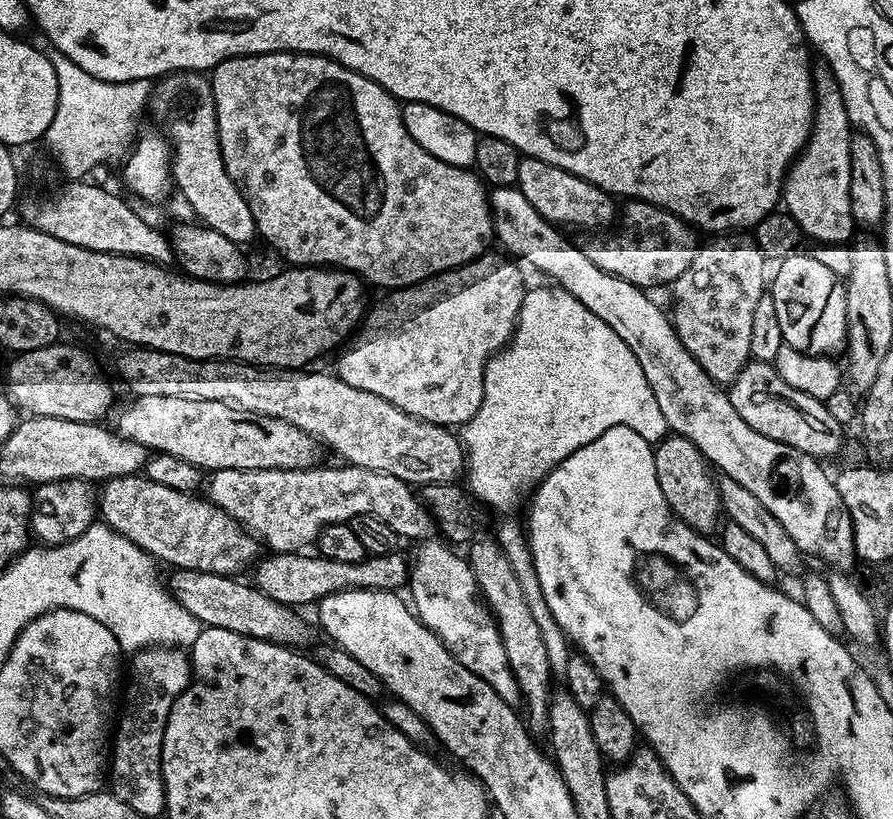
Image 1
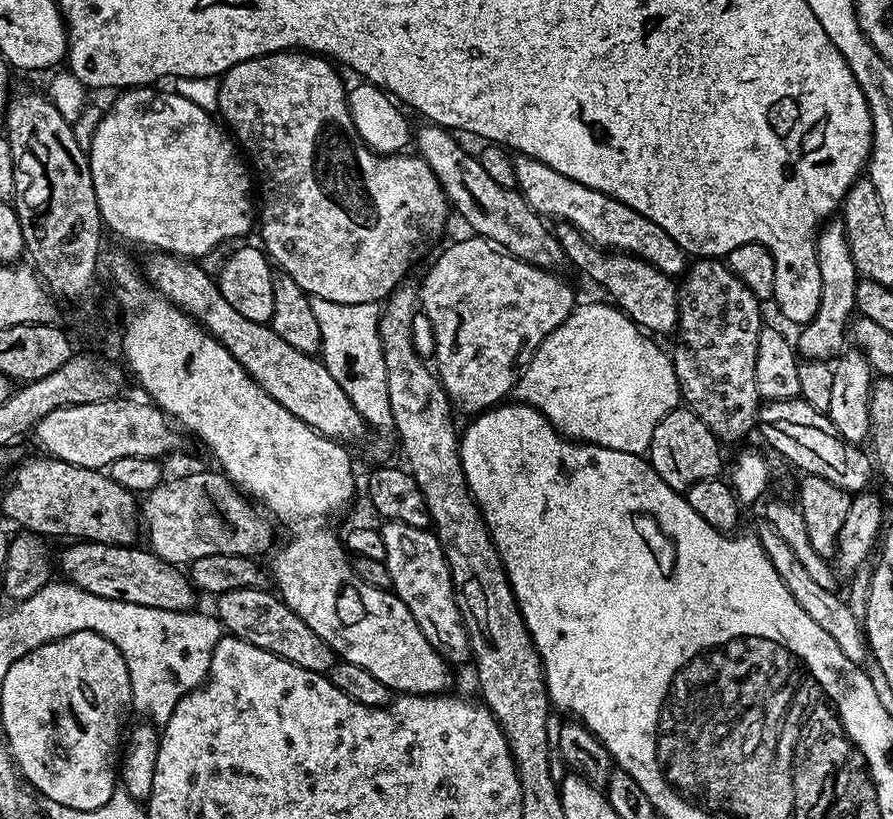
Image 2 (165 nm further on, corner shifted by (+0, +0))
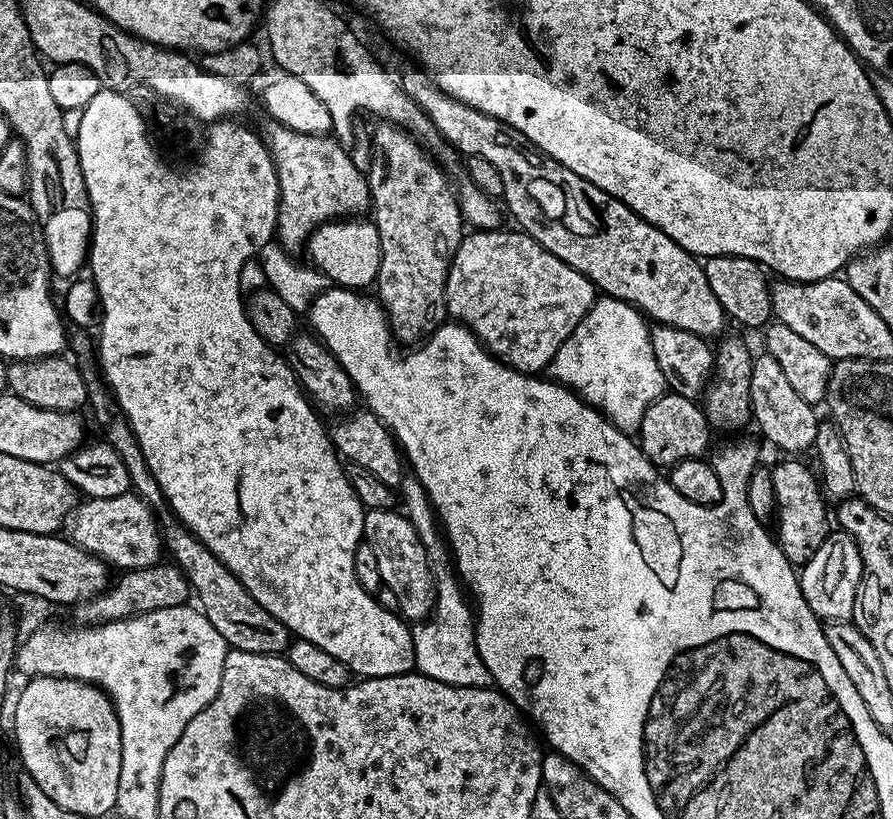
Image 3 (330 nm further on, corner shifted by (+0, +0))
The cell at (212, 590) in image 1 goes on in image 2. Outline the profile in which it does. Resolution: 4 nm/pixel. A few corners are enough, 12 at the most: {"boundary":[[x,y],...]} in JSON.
{"boundary":[[72,542],[58,572],[90,594],[188,614],[198,591],[144,546]]}

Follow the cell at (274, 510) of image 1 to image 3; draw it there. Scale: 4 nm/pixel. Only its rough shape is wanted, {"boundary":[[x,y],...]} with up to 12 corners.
{"boundary":[[131,491],[88,498],[66,536],[116,570],[162,560],[156,514]]}

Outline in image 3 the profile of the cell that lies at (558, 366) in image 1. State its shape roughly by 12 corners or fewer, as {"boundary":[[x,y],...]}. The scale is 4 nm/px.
{"boundary":[[595,300],[550,365],[620,432],[666,391],[649,321]]}

